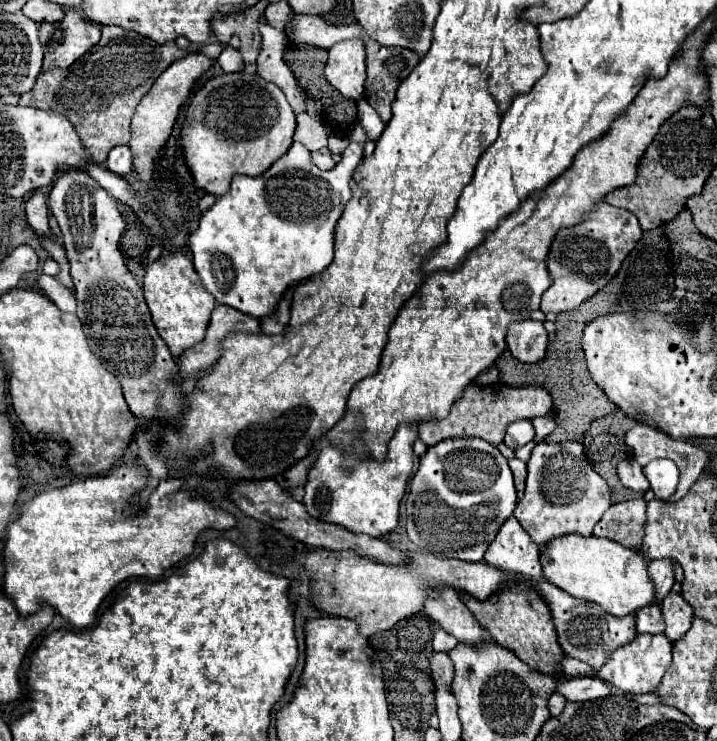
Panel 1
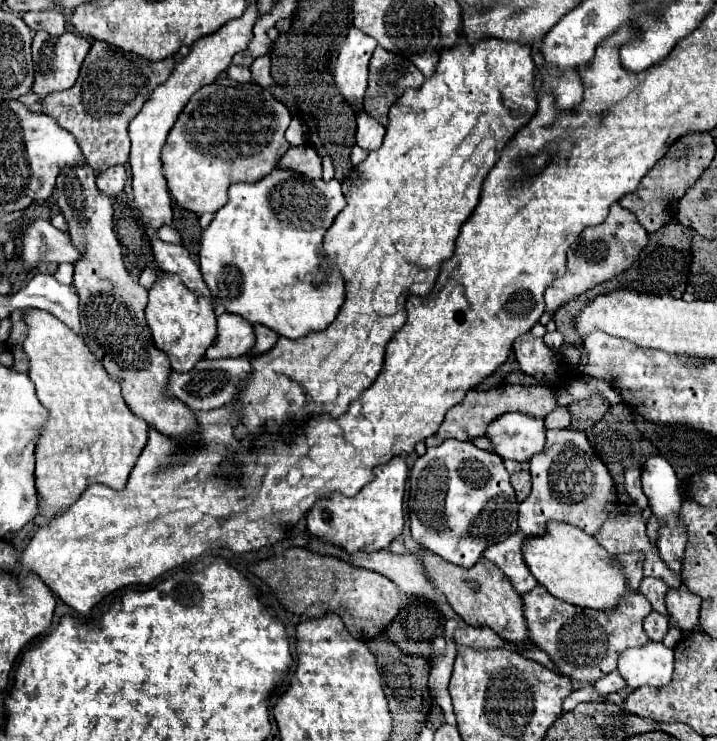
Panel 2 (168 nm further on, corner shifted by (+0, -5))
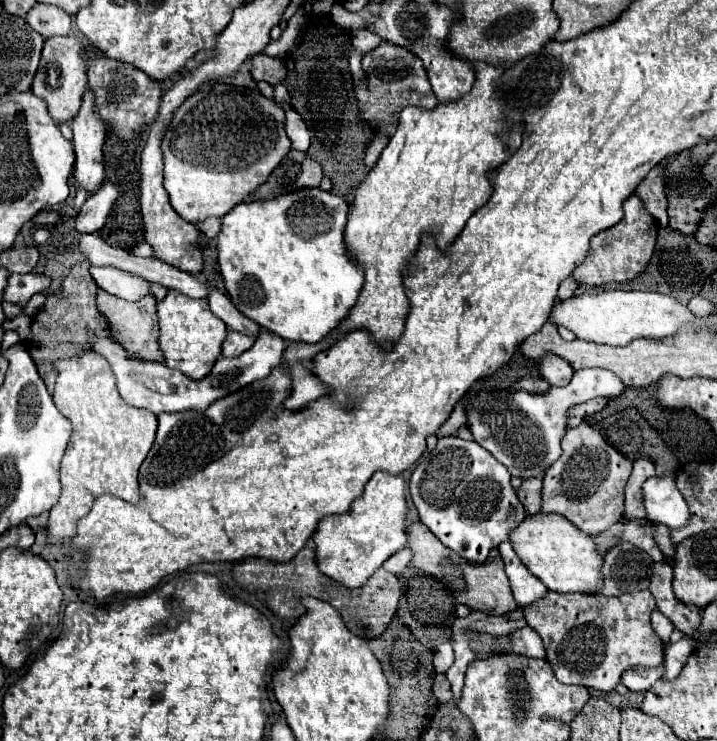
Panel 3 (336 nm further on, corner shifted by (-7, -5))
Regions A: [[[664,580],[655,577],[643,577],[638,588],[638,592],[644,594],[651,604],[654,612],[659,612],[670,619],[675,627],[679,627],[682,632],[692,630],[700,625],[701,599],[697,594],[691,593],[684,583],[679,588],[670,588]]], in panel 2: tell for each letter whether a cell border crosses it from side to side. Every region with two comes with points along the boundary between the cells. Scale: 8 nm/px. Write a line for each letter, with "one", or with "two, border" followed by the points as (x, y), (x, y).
A: two, border (669, 587), (664, 597), (669, 617)

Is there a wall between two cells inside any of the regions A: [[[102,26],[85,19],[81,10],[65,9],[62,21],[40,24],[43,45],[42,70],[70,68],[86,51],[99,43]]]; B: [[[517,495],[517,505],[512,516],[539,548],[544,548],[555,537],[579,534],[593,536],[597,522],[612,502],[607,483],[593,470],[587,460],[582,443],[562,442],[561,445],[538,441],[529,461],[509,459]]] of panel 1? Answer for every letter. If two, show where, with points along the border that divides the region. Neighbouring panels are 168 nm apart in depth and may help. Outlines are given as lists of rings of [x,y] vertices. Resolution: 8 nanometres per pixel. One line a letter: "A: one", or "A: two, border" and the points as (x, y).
A: one
B: two, border (526, 462), (527, 474), (524, 492), (518, 500)

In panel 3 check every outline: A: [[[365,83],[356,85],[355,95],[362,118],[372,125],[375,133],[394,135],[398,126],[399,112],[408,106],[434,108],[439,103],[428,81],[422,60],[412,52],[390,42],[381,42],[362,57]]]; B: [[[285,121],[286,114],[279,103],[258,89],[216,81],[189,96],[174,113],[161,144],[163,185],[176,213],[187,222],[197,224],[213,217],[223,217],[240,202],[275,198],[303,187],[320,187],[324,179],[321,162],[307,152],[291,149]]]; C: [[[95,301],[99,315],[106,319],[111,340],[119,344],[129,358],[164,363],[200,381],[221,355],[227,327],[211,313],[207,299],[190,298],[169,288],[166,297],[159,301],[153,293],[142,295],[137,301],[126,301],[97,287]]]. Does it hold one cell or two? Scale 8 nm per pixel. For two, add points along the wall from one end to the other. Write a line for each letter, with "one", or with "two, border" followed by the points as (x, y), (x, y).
A: one
B: two, border (290, 148), (269, 174), (267, 180), (250, 196), (251, 198)
C: two, border (157, 301), (157, 343), (163, 356), (163, 362)

